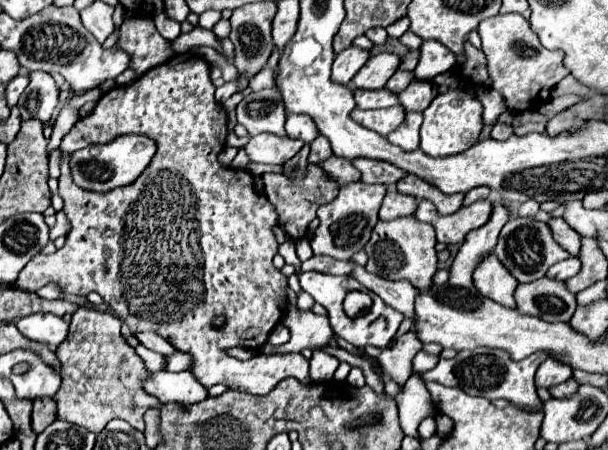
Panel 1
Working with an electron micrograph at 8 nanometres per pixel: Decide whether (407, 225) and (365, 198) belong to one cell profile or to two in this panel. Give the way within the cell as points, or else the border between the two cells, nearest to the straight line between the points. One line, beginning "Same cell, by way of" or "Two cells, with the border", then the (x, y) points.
Two cells, with the border (364, 249), (364, 246), (368, 243), (368, 240), (370, 240), (371, 238), (374, 226), (376, 226), (379, 220)

